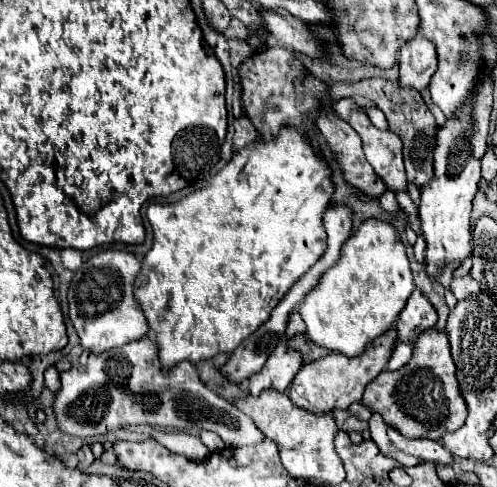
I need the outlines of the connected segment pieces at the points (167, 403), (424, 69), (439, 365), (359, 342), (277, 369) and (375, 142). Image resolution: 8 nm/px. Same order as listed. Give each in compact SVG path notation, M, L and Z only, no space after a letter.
M149 337L99 355L85 349L79 363L61 373L61 391L55 395L55 413L63 433L79 435L83 439L101 437L107 431L117 431L121 425L209 429L215 431L227 447L253 445L265 439L247 415L203 385L193 363L179 363L179 367L171 367L171 375L163 375L155 343Z
M423 35L411 37L399 51L399 83L417 91L425 89L437 69L435 43Z
M429 329L413 343L413 357L397 371L381 371L367 387L363 405L373 413L379 413L391 427L407 435L409 439L435 439L439 441L445 431L457 431L467 419L467 405L459 393L455 377L455 363L449 351L449 339L445 331Z
M381 219L361 221L343 245L339 263L321 275L299 307L309 339L329 351L357 357L381 333L389 331L413 291L413 275L397 229Z
M279 343L265 361L263 369L249 377L249 393L259 395L263 389L285 391L291 385L297 371L301 369L301 365L303 365L301 351Z
M341 99L339 103L333 103L337 115L341 119L345 119L361 137L363 141L363 149L365 149L365 157L371 163L371 167L375 169L375 173L385 181L389 191L405 191L407 189L407 177L405 177L405 167L403 167L403 143L399 141L399 137L391 131L379 131L367 117L367 113L363 109L359 109L355 105L353 99Z

